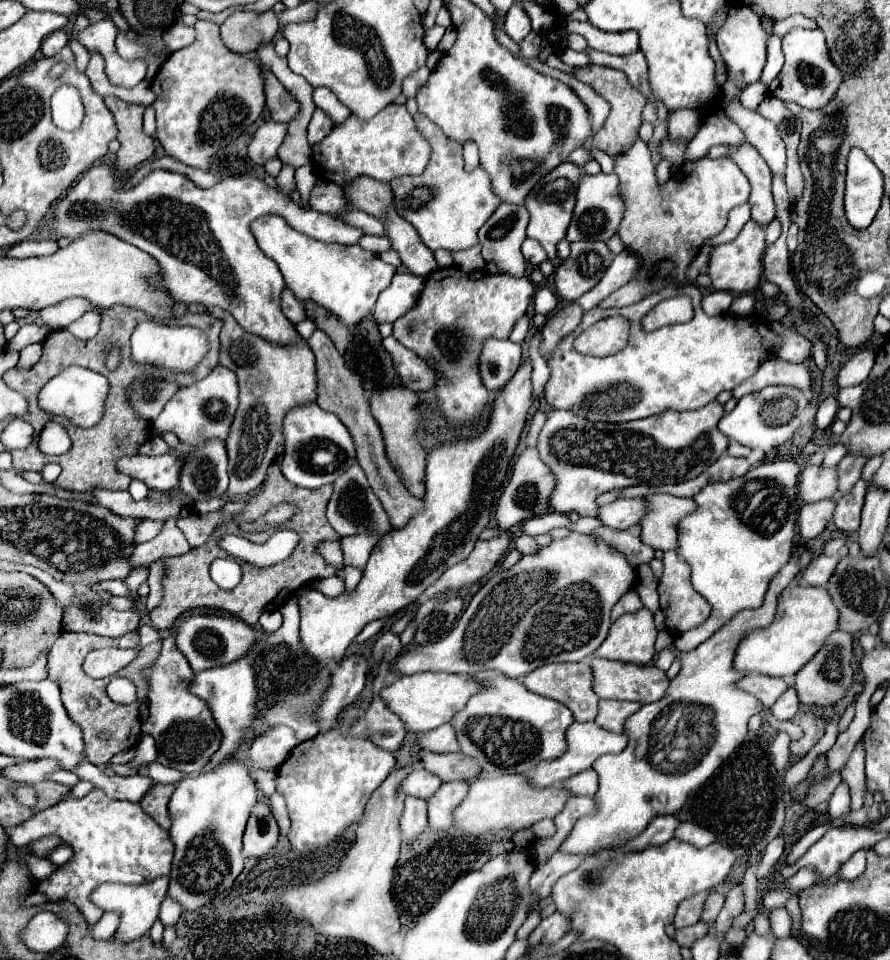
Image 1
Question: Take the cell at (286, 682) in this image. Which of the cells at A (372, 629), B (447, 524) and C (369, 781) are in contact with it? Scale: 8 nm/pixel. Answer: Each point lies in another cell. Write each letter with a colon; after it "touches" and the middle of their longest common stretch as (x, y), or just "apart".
A: apart
B: touches (299, 637)
C: touches (308, 739)

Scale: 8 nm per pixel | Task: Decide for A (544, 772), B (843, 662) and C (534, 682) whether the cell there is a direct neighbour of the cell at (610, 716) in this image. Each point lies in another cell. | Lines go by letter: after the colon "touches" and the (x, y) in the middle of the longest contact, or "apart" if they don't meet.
A: touches (606, 729)
B: apart
C: touches (597, 710)

